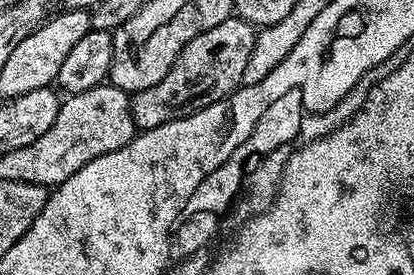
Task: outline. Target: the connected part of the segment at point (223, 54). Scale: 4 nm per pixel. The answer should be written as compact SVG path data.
M232 16L217 24L217 28L200 29L199 33L181 48L181 56L173 60L173 68L153 88L130 95L131 111L140 131L161 128L173 120L181 120L201 108L209 108L214 102L230 98L243 85L245 68L249 68L249 56L253 56L256 27Z

